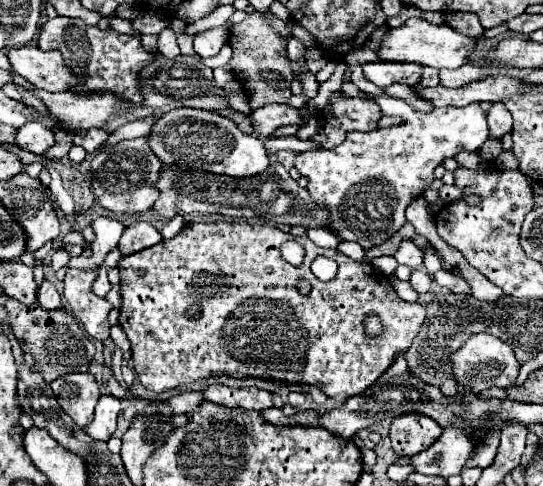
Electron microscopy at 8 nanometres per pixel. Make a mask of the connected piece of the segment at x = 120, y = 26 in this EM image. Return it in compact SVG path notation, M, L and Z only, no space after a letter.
M113 16L109 18L109 26L117 32L125 32L125 34L133 34L133 28L131 28L131 20L123 20L119 16Z

